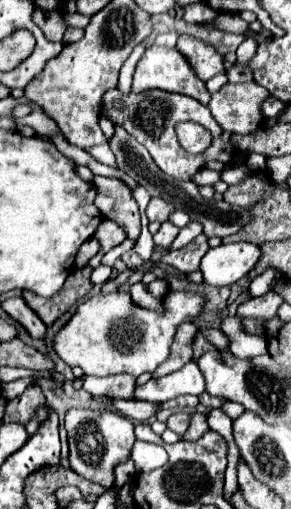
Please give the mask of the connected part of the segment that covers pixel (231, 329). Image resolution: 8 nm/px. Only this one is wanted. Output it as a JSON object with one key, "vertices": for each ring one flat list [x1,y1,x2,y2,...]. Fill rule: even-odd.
{"vertices":[[228,317,221,321,221,329,230,339,231,352,242,359,269,354,270,348,265,335,250,335,244,332,241,318]]}

